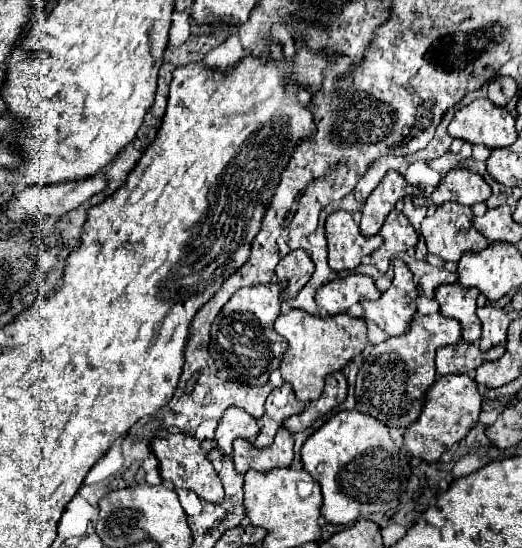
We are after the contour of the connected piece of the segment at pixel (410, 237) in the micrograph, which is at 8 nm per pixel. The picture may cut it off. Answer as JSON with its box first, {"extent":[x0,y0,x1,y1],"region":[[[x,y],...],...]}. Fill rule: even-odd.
{"extent":[371,210,419,274],"region":[[[395,210],[387,216],[379,234],[383,238],[383,244],[379,250],[375,250],[371,254],[371,258],[373,258],[373,262],[381,274],[387,272],[389,260],[395,254],[405,252],[407,248],[417,246],[417,242],[419,242],[419,236],[417,236],[415,228],[411,226],[411,222],[401,212],[395,212]]]}

